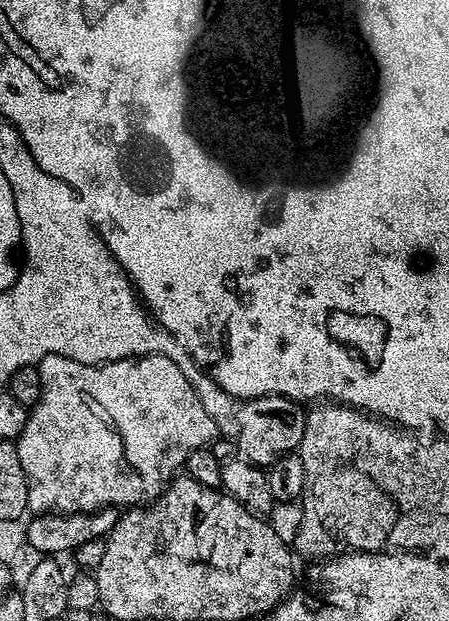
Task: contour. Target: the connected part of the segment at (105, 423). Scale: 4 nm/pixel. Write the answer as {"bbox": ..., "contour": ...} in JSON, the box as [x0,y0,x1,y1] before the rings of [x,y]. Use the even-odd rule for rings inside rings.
{"bbox":[17,355,216,513],"contour":[[[153,355],[130,360],[115,360],[112,364],[82,364],[64,356],[47,356],[37,367],[41,378],[41,398],[35,403],[35,407],[28,411],[25,430],[21,430],[17,441],[21,466],[25,470],[29,490],[27,507],[32,513],[93,513],[101,508],[126,510],[150,505],[175,479],[177,473],[184,467],[189,454],[208,447],[216,439],[215,423],[211,421],[209,414],[205,414],[205,406],[201,406],[201,398],[197,398],[195,387],[169,358]]]}

